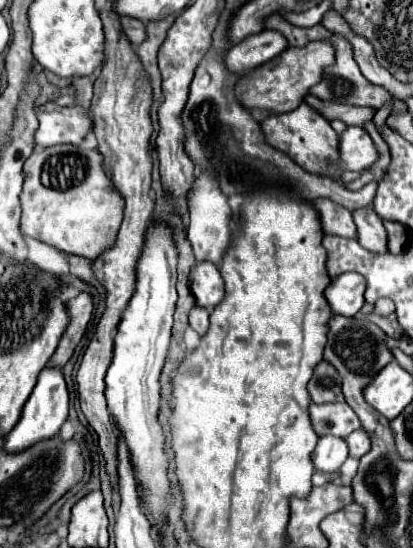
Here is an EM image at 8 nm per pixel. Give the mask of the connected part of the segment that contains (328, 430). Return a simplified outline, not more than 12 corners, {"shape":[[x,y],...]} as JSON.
{"shape":[[348,403],[310,405],[318,437],[348,437],[360,419]]}

